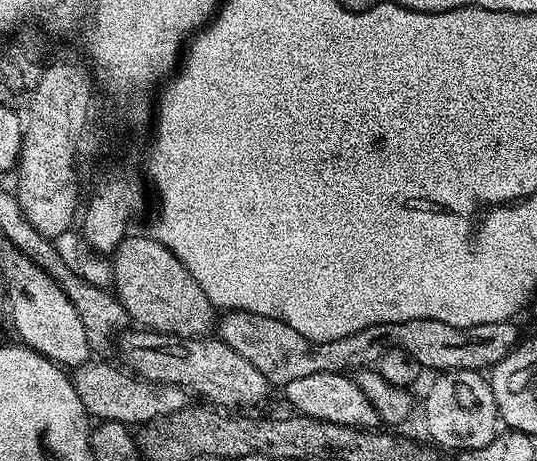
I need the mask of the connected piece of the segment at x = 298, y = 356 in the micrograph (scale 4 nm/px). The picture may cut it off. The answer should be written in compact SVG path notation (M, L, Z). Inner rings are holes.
M227 311L218 318L217 337L229 347L233 347L237 355L253 363L253 367L257 367L257 371L261 371L261 375L265 375L265 379L273 387L285 387L293 383L293 379L305 379L305 375L350 374L352 371L374 366L381 359L381 355L385 355L385 351L390 349L404 349L406 353L413 355L413 359L417 359L417 363L421 363L427 371L430 369L435 369L434 371L458 369L487 371L492 365L501 363L501 359L505 359L505 355L512 353L515 346L519 344L521 334L515 324L514 320L510 320L501 323L477 323L477 327L449 327L449 323L437 323L437 319L409 319L401 323L377 323L373 327L365 327L365 331L353 331L353 335L345 339L313 342L305 339L305 335L297 335L293 327L277 319L269 319L265 315L253 315L245 311L236 313Z

